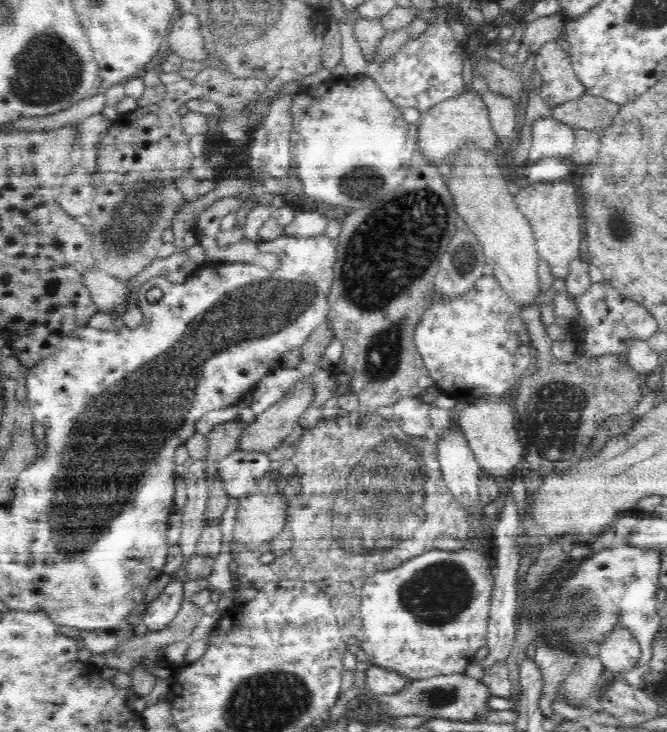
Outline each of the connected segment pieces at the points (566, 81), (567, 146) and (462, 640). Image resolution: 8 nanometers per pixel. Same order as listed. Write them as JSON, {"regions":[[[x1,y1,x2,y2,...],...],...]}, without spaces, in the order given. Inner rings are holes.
{"regions":[[[559,41,544,44,536,53,535,70,542,76,540,96,550,107,577,99,585,93,573,71,570,57,562,50]],[[552,117,540,118,532,126,532,142,528,152,528,160,533,163,537,160,552,157,568,159,575,146,575,129]],[[476,548,454,552,430,550,397,568,376,572,366,579,360,606,361,629,365,636,360,646,368,656,368,664,392,669,410,681,465,673,476,652,487,644,491,595,495,586,492,570,492,562]]]}

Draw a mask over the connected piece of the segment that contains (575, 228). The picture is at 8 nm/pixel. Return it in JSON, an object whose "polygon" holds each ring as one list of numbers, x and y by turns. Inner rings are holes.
{"polygon":[[566,181,538,182,521,188,520,194,514,198,519,211,531,224,539,258,548,263,551,275,555,279,564,279,568,274,569,264,580,258,584,232,578,208,578,192,574,184,568,184]]}

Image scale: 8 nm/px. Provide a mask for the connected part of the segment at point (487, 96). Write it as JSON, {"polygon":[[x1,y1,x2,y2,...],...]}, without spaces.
{"polygon":[[474,78,471,92,478,93,486,103,492,129,496,133,498,144,510,141,514,136,517,106,510,97,490,92,484,78]]}

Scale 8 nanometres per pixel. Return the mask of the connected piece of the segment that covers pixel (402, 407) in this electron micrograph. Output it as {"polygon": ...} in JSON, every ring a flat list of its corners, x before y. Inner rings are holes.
{"polygon":[[406,397,393,404,393,419,400,425,402,431,408,435,421,437,431,426,430,413,432,406,425,403,422,398]]}

